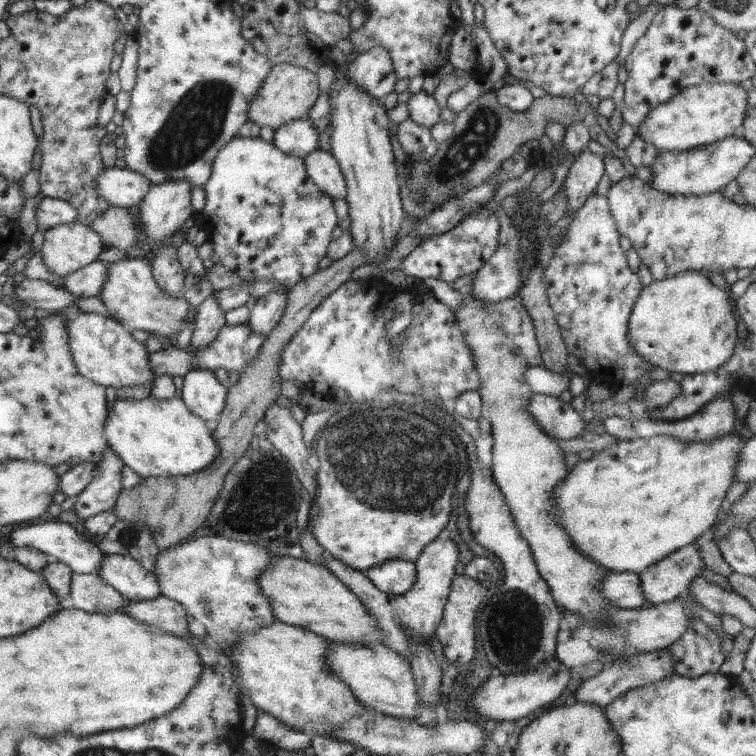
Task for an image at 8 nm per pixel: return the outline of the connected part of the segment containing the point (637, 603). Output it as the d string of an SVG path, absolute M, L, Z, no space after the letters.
M608 572L600 584L602 595L620 609L649 606L642 591L640 575L635 572Z

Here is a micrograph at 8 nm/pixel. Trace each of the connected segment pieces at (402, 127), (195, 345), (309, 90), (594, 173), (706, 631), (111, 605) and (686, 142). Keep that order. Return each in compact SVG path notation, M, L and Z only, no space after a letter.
M410 118L398 124L397 138L408 155L426 160L426 163L438 150L438 143L432 138L430 129L420 126Z
M216 290L212 291L198 307L198 314L193 327L190 350L206 347L222 326L226 324L224 309L220 309Z
M280 63L270 68L266 80L262 82L262 88L258 88L258 94L252 98L248 120L262 126L270 126L276 129L282 124L306 117L308 111L322 92L318 87L318 75L298 65Z
M588 149L577 154L571 166L563 182L568 200L566 213L576 212L588 200L590 194L596 193L605 173L603 156Z
M697 616L667 650L674 656L674 672L688 678L718 673L725 660L720 638Z
M73 573L68 600L74 608L102 614L122 613L122 608L130 604L128 597L114 590L98 573Z
M727 82L686 87L666 104L652 108L644 124L638 126L636 135L664 152L672 152L702 147L738 134L747 115L749 88L749 84Z

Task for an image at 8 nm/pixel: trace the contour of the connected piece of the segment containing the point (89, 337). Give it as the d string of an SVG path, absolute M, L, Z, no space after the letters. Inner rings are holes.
M80 312L76 318L66 320L66 332L78 373L87 380L105 389L153 387L157 376L150 366L146 345L134 339L132 331L114 318L94 312Z

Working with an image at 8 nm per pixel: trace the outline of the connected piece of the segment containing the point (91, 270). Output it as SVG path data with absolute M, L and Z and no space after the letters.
M94 261L86 264L84 268L78 268L76 272L70 272L68 276L61 278L66 289L72 291L80 298L100 295L106 280L108 280L108 270L111 262Z

